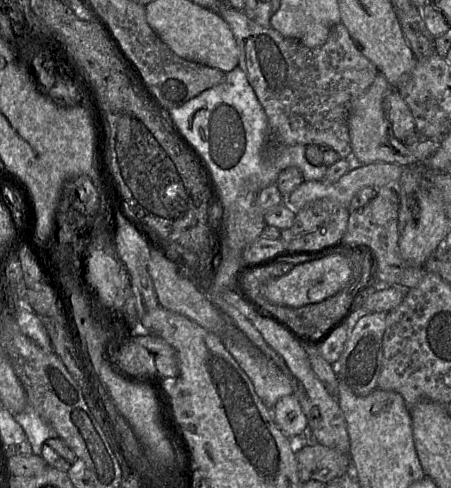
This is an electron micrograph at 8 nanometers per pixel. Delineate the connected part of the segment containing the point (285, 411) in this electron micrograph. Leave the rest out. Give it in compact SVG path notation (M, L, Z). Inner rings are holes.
M294 394L283 396L276 402L273 419L279 429L292 440L298 440L307 432L307 416Z

